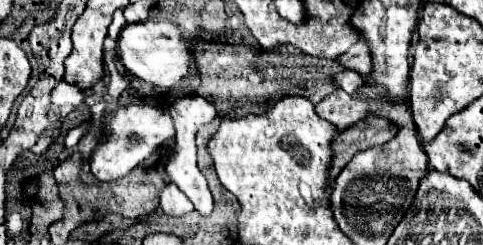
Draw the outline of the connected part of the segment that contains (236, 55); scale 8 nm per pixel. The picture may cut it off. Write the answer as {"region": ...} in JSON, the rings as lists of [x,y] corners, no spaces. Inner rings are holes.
{"region":[[[197,43],[197,67],[201,75],[201,91],[199,95],[209,99],[219,115],[241,117],[247,113],[263,113],[251,111],[253,105],[267,109],[281,101],[281,97],[305,97],[313,105],[331,95],[337,85],[333,85],[333,77],[343,71],[337,61],[317,59],[299,55],[300,51],[290,45],[282,45],[274,49],[279,53],[257,53],[247,49],[245,45],[223,45],[223,43]],[[207,47],[207,49],[205,49]],[[297,56],[299,57],[293,57]],[[253,63],[253,65],[251,65]]]}

